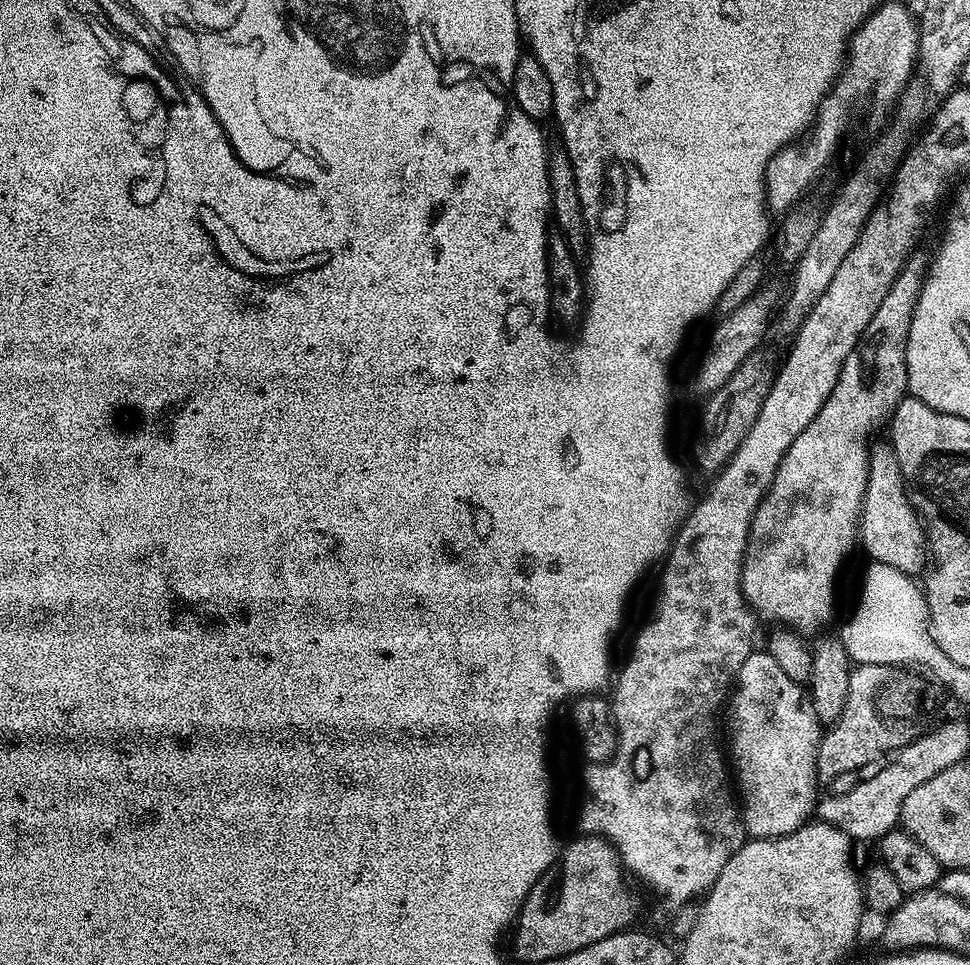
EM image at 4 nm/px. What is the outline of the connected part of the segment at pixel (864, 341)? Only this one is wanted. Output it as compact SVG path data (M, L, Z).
M917 250L908 257L904 269L894 278L882 306L870 318L870 326L860 335L852 353L840 371L838 382L828 396L828 401L818 410L818 414L794 438L790 450L786 452L780 469L772 483L772 488L756 509L752 520L752 535L749 552L745 557L744 574L741 584L744 597L757 613L769 612L777 616L777 621L794 622L800 612L828 612L832 599L836 596L836 575L848 556L848 551L858 544L860 508L864 504L864 491L868 485L869 445L864 445L864 435L875 424L891 417L898 402L909 395L908 391L908 339L912 329L912 315L920 302L926 277L930 272L930 260Z

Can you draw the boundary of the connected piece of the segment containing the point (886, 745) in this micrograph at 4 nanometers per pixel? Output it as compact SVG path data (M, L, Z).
M856 664L852 668L850 686L846 690L846 706L839 718L836 719L835 724L831 725L820 738L820 748L817 750L816 779L821 785L832 785L834 778L838 778L838 774L859 773L860 768L866 767L871 760L878 759L883 752L888 752L887 754L895 753L916 739L912 735L913 722L906 724L906 722L888 722L888 720L882 722L882 720L878 720L876 712L874 712L874 706L872 706L872 700L870 700L870 696L876 696L876 694L870 694L870 692L872 690L886 690L886 688L888 690L890 688L892 690L904 690L904 688L908 690L910 688L910 680L906 678L906 674L902 674L902 667L888 664L888 670L886 670L886 664Z

